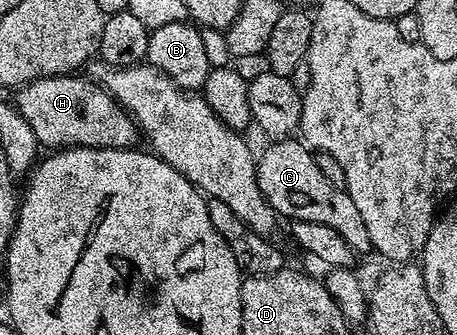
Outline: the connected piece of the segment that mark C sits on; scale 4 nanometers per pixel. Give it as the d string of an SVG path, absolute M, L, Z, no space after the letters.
M280 138L269 144L272 145L264 153L259 153L256 177L266 202L270 202L277 217L288 216L289 221L318 222L322 226L330 226L330 230L338 230L338 234L346 238L353 253L371 253L370 230L366 230L366 222L362 222L362 213L345 189L333 186L322 170L318 170L313 149L296 138Z

